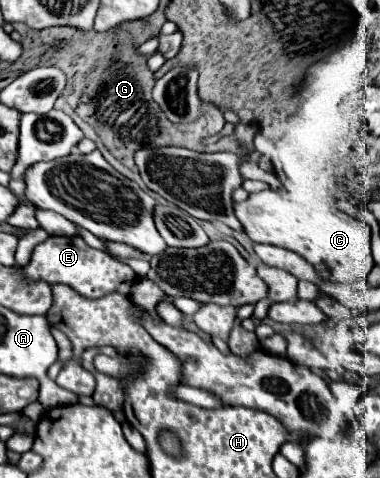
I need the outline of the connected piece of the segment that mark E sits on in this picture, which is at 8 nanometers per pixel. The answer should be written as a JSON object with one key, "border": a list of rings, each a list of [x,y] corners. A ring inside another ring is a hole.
{"border":[[[49,237],[47,241],[39,243],[33,249],[31,261],[27,267],[17,267],[21,273],[31,281],[47,281],[51,285],[63,283],[73,287],[83,297],[103,297],[107,293],[121,293],[129,295],[131,283],[137,279],[137,275],[131,271],[129,265],[115,261],[103,251],[91,249],[81,237]]]}

